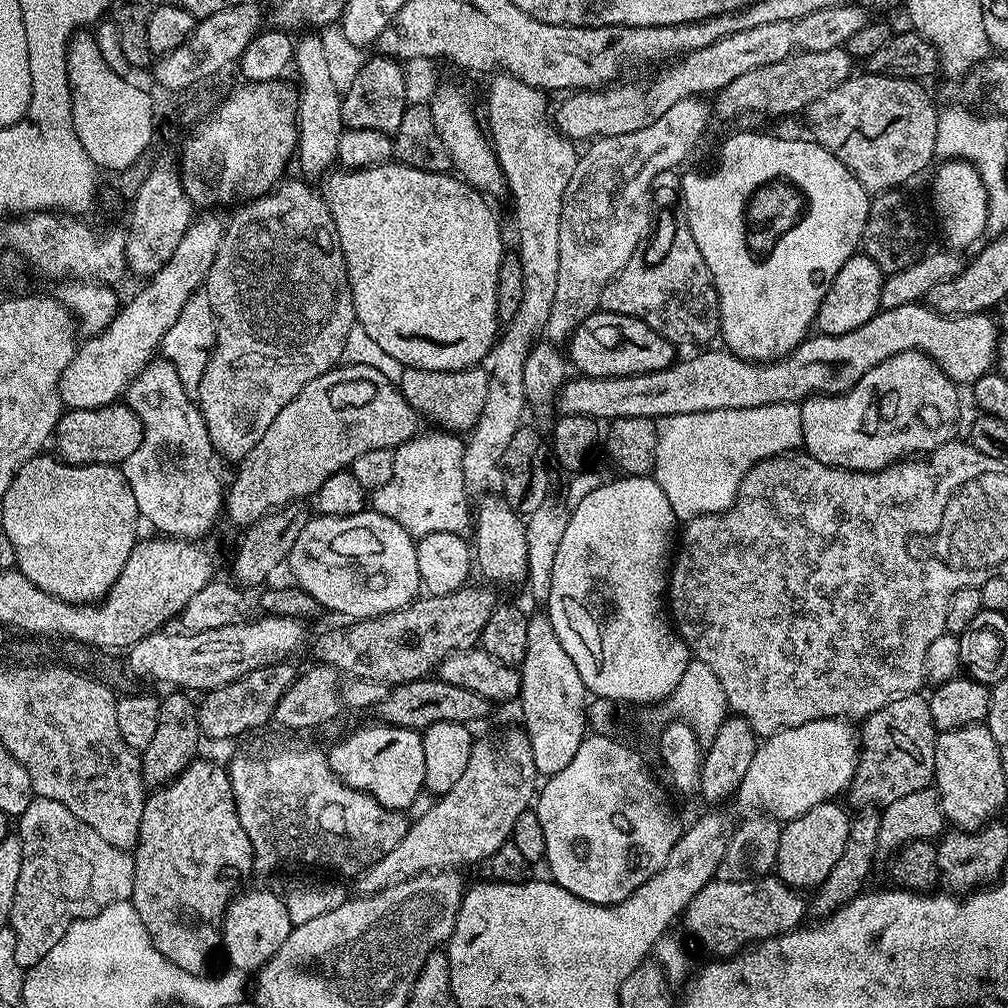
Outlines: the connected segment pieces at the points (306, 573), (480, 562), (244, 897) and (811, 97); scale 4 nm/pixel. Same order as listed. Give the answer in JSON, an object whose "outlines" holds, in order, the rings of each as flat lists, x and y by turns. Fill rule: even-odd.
{"outlines":[[[371,510,353,516,317,515,309,519,298,534,286,564,287,567,292,567,292,576,296,579,293,581,306,594,313,596,321,609,341,612,348,616,344,618,353,621,371,620,373,616,405,608,417,599,422,588,418,574,416,540,402,526,398,526,398,522]],[[488,494,483,497,480,505,474,508,474,528,476,537,471,537,470,544,474,549,474,564,488,581,496,584,525,583,528,574,526,560,525,521,499,495]],[[244,892,233,899,224,919,222,952,228,955,233,969,245,974,255,973,267,960,274,958,278,946,286,942,294,925,286,910,283,899,272,892]],[[844,47,803,52,782,62,774,62,770,66,758,66,758,70,738,74,738,78,734,78,725,88,715,93,715,115,717,112,722,119,732,120,743,112,761,112,764,116,776,116,775,118,788,118,796,114,792,112,803,113,809,104,822,98,822,94,846,82,848,77,853,75,852,67,854,61]]]}

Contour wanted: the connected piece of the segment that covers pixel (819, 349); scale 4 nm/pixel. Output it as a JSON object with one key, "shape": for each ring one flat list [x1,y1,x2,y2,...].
{"shape":[[923,303,903,304,897,308,885,308,876,313,874,318,870,318,870,322,866,322,862,326,858,326,858,330,850,330,850,334,838,334,837,336,821,336,819,334,809,335,801,342,793,352,789,352,780,360,770,360,767,362,753,362,751,360,742,360,738,356,732,355,727,350,719,350,720,352,704,352,708,350,700,350,697,356,692,356,689,360,683,358,677,359,669,368,662,370,654,370,646,374,638,374,637,376,585,376,581,375,580,380,575,378,569,379,561,388,558,397,558,405,560,404,560,412,565,416,570,414,582,414,583,416,591,416,597,422,611,422,618,418,646,418,647,420,656,420,665,416,673,416,674,414,698,414,699,412,709,412,710,410,728,410,730,408,753,408,754,406,766,406,767,404,794,404,803,402,810,396,819,396,821,394,839,394,847,392,853,385,857,384,862,378,862,374,866,374,874,366,878,366,886,358,890,358,899,352,923,352,936,363,944,375,949,376,957,385,968,386,972,381,977,380,979,376,985,376,993,367,996,359,996,346,998,343,998,324,995,319,991,320,991,315,976,312,973,316,940,316,933,312,931,308]]}

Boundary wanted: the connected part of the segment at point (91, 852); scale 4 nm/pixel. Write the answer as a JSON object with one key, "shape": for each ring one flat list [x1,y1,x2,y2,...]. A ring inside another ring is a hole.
{"shape":[[36,796,30,806,18,818,18,839,22,846,22,870,18,870,18,886,14,886,14,902,8,915,8,924,16,935,16,957,21,968,33,968,39,960,54,950,58,939,58,927,67,926,73,920,90,918,106,906,123,900,131,901,134,890,134,856,131,851,112,846,86,822,74,818,62,802,54,802,45,796]]}

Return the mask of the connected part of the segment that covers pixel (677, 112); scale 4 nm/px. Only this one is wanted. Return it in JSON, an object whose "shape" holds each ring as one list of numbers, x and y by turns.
{"shape":[[700,98,691,100,683,100,677,102,675,106,670,106,670,110,666,110,666,114,662,114,662,118,658,118,658,122,650,122,650,126,646,126,642,130,634,130,630,134,622,134,621,136,601,136,589,143,588,148,583,149,582,155,577,159,574,166,574,174,570,178,570,182,564,191,562,198,562,227,558,229,558,286,554,290,554,306,550,306,550,318,546,329,546,336,551,343,560,346,571,337,573,330,585,320,589,314,600,308,600,295,606,285,608,285,619,272,623,270,630,262,632,256,637,255,641,251,640,240,648,232,653,217,645,211,645,188,653,187,660,177,671,173,672,168,676,168,688,155,692,152,692,147,700,140,700,135,704,132,704,127,708,124,708,112,710,116,710,108,704,105,705,101]]}

